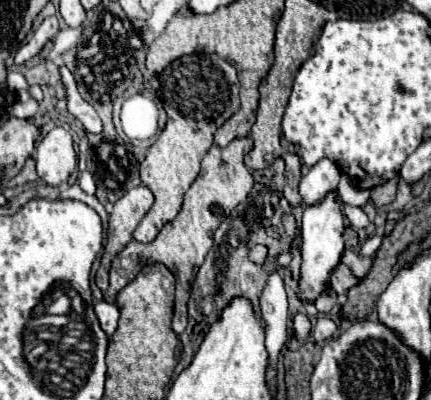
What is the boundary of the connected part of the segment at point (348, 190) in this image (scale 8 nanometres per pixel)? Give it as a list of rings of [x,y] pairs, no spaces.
[[[345,174],[341,176],[339,182],[339,198],[343,204],[351,204],[351,206],[365,206],[369,202],[369,190],[361,190],[355,188],[355,184],[351,182],[351,178],[347,178]]]

